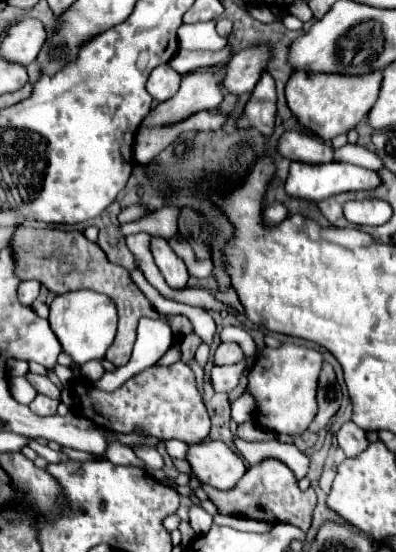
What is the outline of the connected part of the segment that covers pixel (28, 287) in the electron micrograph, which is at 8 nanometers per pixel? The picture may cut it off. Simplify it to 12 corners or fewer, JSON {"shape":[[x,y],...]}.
{"shape":[[35,280],[19,284],[19,300],[31,306],[41,284]]}

